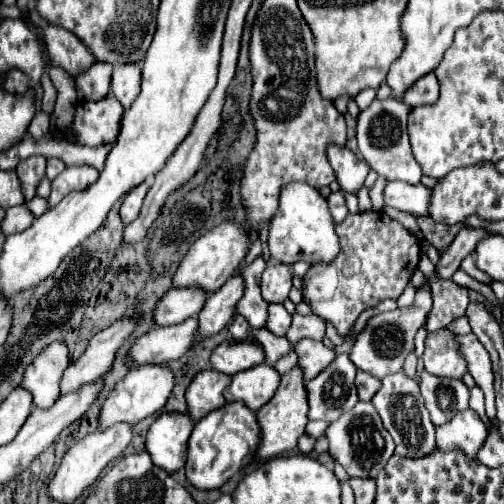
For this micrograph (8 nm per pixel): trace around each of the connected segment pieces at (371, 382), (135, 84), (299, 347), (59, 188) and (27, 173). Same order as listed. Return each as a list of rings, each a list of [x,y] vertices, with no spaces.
[[[358,370],[356,388],[358,388],[358,398],[362,402],[370,402],[374,398],[374,394],[380,390],[380,380],[372,378],[370,374],[364,374],[362,370]]]
[[[116,64],[112,72],[112,94],[130,108],[140,94],[140,64]]]
[[[310,338],[296,342],[294,352],[298,354],[298,366],[302,368],[306,382],[316,374],[320,374],[320,370],[324,370],[324,366],[328,366],[328,362],[332,362],[332,358],[336,356],[322,342],[316,342]]]
[[[88,164],[66,166],[66,170],[62,174],[58,174],[58,178],[52,180],[52,194],[48,198],[50,206],[56,206],[72,190],[84,190],[84,186],[88,186],[96,180],[96,174],[98,174],[98,170]]]
[[[34,155],[16,166],[16,172],[18,172],[22,186],[24,186],[26,200],[32,200],[36,196],[36,188],[45,176],[46,165],[47,159],[45,157]]]

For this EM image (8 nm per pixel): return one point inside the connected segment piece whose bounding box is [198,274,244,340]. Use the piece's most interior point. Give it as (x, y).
(219, 310)

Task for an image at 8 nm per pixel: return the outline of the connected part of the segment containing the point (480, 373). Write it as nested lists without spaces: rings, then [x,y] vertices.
[[[470,332],[466,336],[456,336],[458,348],[462,358],[468,364],[468,372],[476,380],[476,384],[482,388],[486,396],[486,414],[490,420],[496,420],[496,406],[494,406],[494,374],[492,374],[492,362],[490,354],[484,350],[482,342]]]

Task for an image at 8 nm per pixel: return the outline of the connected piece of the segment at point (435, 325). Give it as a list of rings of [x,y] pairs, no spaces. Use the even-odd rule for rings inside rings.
[[[422,254],[420,258],[420,266],[422,274],[426,278],[430,278],[430,290],[432,290],[432,300],[434,300],[434,308],[426,320],[426,332],[436,332],[440,328],[444,328],[446,324],[450,324],[454,318],[464,316],[466,306],[468,306],[468,290],[464,286],[458,286],[454,280],[440,280],[434,272],[434,264],[428,260],[428,256]]]

